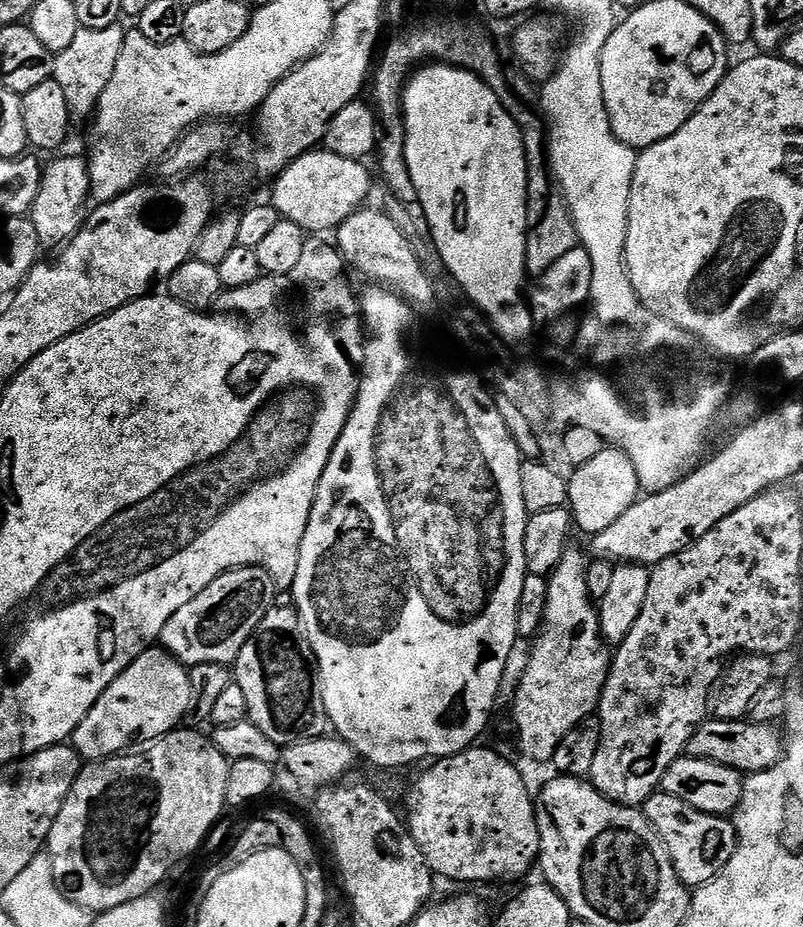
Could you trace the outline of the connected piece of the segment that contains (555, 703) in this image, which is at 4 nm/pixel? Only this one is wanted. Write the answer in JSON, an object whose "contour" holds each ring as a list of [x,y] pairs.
{"contour":[[[569,546],[552,575],[547,577],[544,620],[534,637],[536,645],[512,704],[512,724],[520,739],[520,752],[528,760],[551,761],[562,738],[600,707],[600,695],[610,667],[610,652],[600,635],[597,605],[586,590],[587,573],[586,559],[575,546]]]}

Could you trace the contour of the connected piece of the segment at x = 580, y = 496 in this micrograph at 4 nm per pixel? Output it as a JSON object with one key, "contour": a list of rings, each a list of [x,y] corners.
{"contour":[[[606,446],[602,454],[598,454],[590,462],[578,466],[573,470],[573,477],[568,481],[567,507],[572,513],[572,522],[577,529],[581,528],[588,538],[596,536],[606,526],[618,522],[630,506],[641,495],[642,489],[638,478],[634,474],[634,464],[622,450]]]}

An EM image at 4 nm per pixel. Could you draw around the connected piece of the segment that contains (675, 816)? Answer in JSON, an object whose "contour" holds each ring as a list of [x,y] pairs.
{"contour":[[[657,790],[642,805],[642,811],[662,838],[678,878],[689,890],[701,888],[713,880],[736,853],[736,828],[731,819],[694,810],[694,806],[682,802],[682,798],[674,798],[674,794],[666,794],[663,790]]]}

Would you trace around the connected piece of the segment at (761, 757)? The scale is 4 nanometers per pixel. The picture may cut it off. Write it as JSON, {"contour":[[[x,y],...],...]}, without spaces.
{"contour":[[[709,718],[703,724],[699,724],[688,743],[687,755],[699,760],[718,762],[722,766],[730,766],[735,772],[741,774],[765,772],[768,768],[775,766],[786,751],[786,740],[785,737],[780,737],[779,727],[776,724],[761,724],[759,722],[747,724],[744,718],[736,719],[740,720],[715,720],[715,718]]]}

